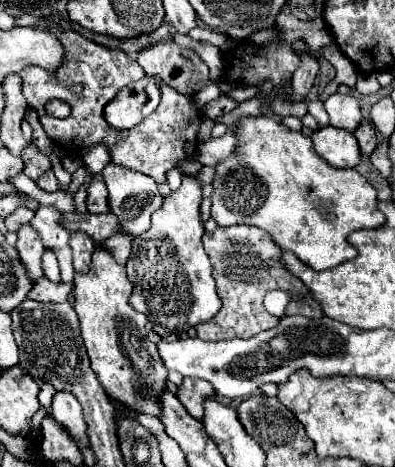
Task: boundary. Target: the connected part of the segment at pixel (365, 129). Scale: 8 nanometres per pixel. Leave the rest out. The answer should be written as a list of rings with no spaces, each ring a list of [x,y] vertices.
[[[363,119],[363,123],[361,123],[359,129],[355,131],[355,137],[357,137],[357,143],[359,143],[361,157],[367,159],[367,157],[373,153],[375,145],[377,145],[377,135],[375,135],[373,125],[371,125],[367,119]]]

